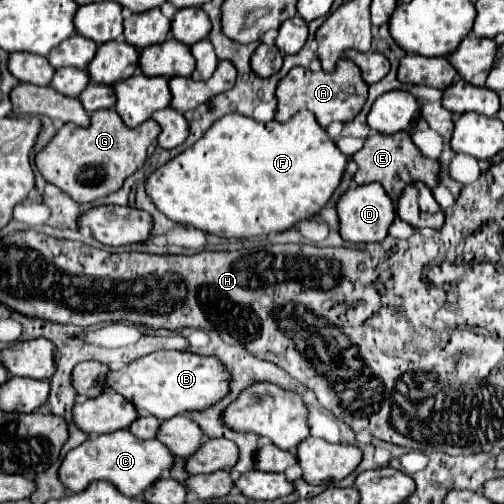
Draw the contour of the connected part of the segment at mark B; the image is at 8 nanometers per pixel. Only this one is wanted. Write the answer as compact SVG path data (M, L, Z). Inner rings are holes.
M158 350L132 360L124 370L108 372L104 386L128 398L128 402L132 402L140 414L152 414L158 420L168 420L176 414L204 410L218 402L228 392L228 378L226 368L212 356L204 358L192 352Z

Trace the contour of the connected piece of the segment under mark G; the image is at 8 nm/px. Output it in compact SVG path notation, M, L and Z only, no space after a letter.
M114 108L100 110L92 114L92 124L88 128L64 124L52 142L36 154L34 162L44 180L58 186L74 202L94 202L120 190L124 180L144 166L148 146L158 138L158 134L160 126L152 118L138 128L128 128Z

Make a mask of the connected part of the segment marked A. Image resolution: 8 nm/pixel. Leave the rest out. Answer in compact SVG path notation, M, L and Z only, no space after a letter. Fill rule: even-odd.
M342 58L334 72L324 70L310 72L308 68L292 68L280 80L276 88L276 98L278 98L278 114L276 114L278 122L288 122L296 112L310 110L318 118L318 124L328 128L332 122L350 122L356 118L356 114L368 100L368 84L362 80L360 68L352 60ZM350 86L354 88L354 94L346 92L346 88Z

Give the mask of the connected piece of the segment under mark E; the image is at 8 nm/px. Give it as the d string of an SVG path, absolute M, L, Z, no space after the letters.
M396 132L396 134L386 134L386 136L384 134L368 136L362 150L358 150L352 156L352 160L358 164L358 172L356 172L354 180L358 184L370 184L370 182L382 184L394 202L398 202L404 188L414 182L422 182L428 188L436 188L440 184L440 162L430 160L424 154L420 154L418 146L412 142L408 132Z

